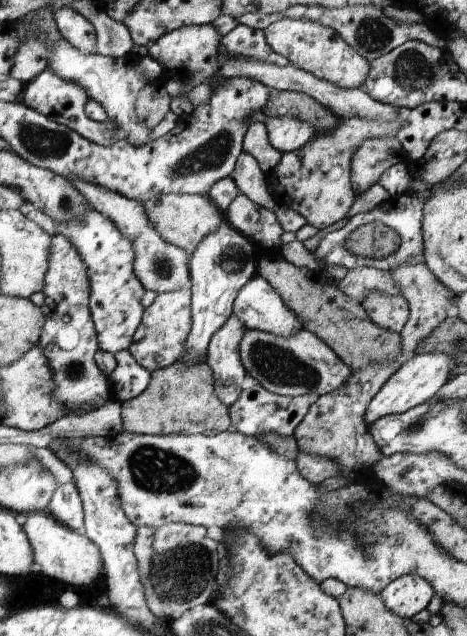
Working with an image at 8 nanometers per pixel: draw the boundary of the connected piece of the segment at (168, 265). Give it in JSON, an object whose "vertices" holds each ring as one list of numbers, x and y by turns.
{"vertices":[[81,179,71,182,79,189,79,192,82,192,82,195,93,210,109,217,121,231,121,234,132,242,135,253,134,273,145,290,166,293,178,291,179,289,189,289,192,286,187,252,177,245,167,242,157,232,154,225,150,222,145,206,141,202]]}

